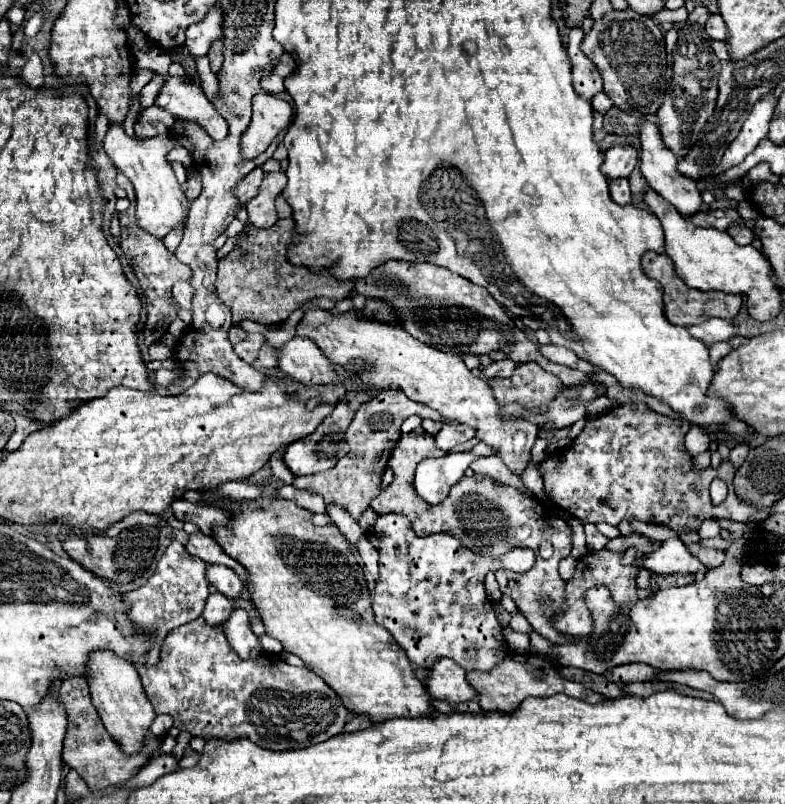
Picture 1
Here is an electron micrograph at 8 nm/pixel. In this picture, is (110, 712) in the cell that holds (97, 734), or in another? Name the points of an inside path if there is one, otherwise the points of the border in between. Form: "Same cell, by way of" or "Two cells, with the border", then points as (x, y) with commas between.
Two cells, with the border (97, 709), (103, 720), (103, 725), (105, 725), (109, 733), (121, 744), (121, 747), (128, 754), (139, 752), (146, 738), (146, 732), (150, 732)

